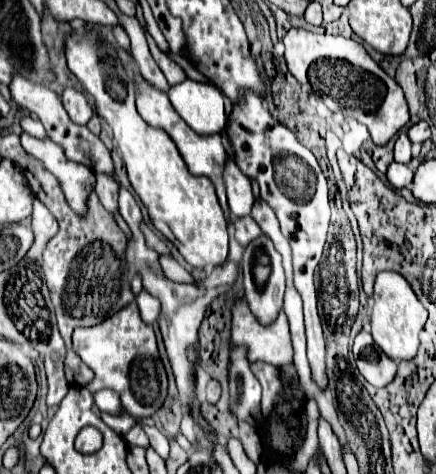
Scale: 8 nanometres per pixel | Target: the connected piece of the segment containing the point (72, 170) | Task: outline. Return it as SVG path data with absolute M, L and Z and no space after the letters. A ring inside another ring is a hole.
M23 134L23 148L25 152L31 152L31 156L37 156L45 164L45 168L59 180L65 200L75 210L75 214L85 216L89 194L95 188L95 172L79 162L69 160L63 148L49 138L41 140Z

